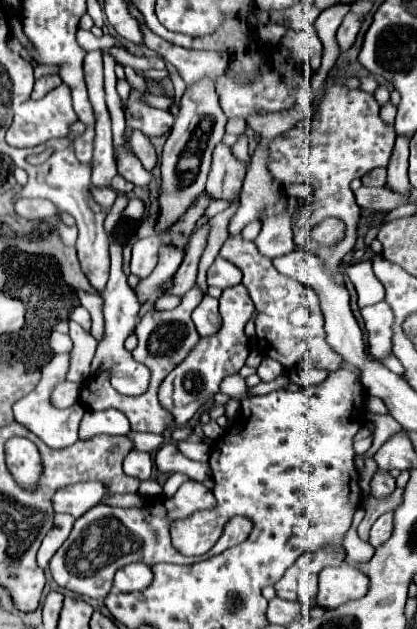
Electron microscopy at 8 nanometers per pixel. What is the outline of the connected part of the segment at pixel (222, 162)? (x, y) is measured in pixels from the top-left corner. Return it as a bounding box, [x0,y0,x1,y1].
[206,143,248,201]

